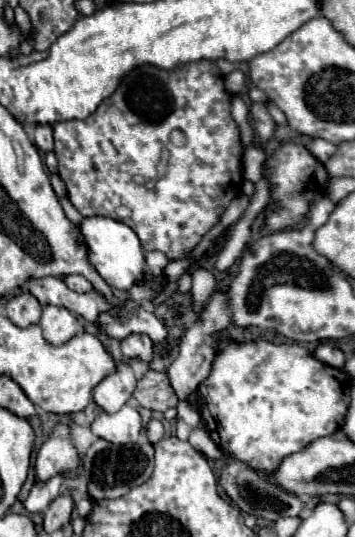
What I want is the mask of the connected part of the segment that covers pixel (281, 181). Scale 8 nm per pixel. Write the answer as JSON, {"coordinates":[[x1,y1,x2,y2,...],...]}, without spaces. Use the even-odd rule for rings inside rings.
{"coordinates":[[294,143,282,145,272,157,268,157,264,163,264,173,270,177,270,183,274,185,272,199,280,201,280,207,272,209,272,213,268,215,264,233,274,233,298,223,308,213,310,203,326,191,326,183,328,183,324,165,304,145,294,145]]}

